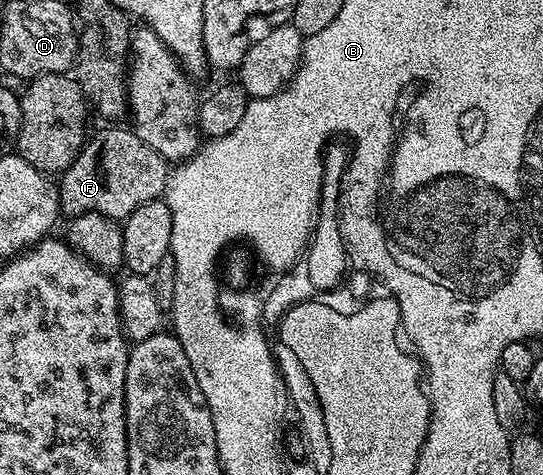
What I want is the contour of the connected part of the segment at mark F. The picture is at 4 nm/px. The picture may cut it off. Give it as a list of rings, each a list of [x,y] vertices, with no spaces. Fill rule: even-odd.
[[[131,128],[104,129],[96,138],[89,140],[74,159],[71,167],[64,170],[58,181],[60,191],[60,212],[65,218],[71,219],[83,213],[101,213],[117,223],[123,222],[125,217],[142,203],[150,203],[163,198],[164,188],[168,182],[170,172],[169,162],[164,160],[150,143],[146,143]]]

